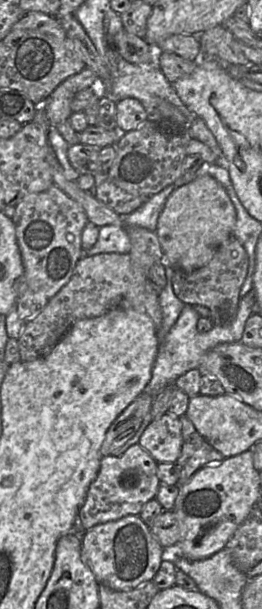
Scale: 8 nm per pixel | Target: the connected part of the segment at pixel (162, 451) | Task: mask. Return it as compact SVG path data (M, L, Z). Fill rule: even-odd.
M165 413L159 419L152 420L143 432L139 443L158 463L175 463L181 455L183 437L179 417Z

